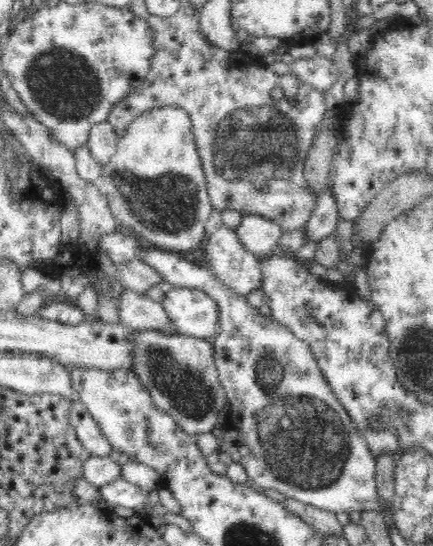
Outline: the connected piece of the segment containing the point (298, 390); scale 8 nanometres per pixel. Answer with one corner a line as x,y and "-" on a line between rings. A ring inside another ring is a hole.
145,244
138,254
138,260
154,268
164,277
167,285
196,288
218,303
219,333
211,339
213,359
230,406
222,422
222,440
218,443
218,451
228,453
234,463
243,466
249,483
258,490
274,489
287,498
334,514
372,510
384,512
375,480
376,460
371,455
368,443
319,370
312,349
289,328
260,314
258,308
252,307
246,298
236,294
214,275
210,266
200,266
188,254

